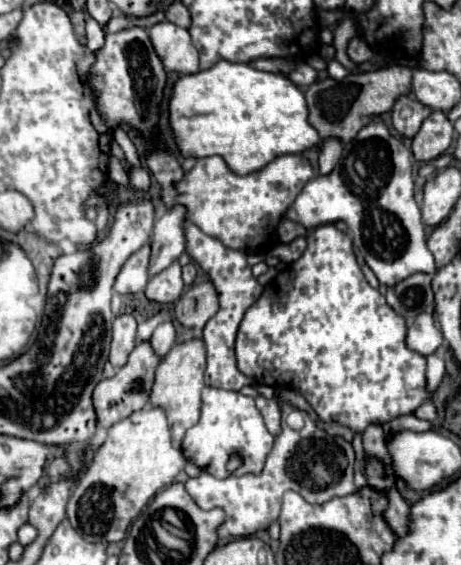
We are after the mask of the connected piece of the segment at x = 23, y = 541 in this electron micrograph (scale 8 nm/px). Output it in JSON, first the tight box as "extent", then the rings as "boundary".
{"extent":[18,523,38,547],"boundary":[[[28,523],[22,525],[22,529],[18,529],[18,543],[22,547],[28,547],[36,537],[38,537],[38,531],[32,525],[28,525]]]}

